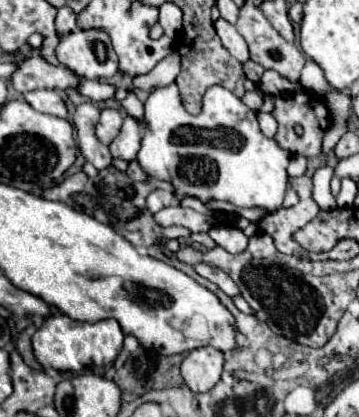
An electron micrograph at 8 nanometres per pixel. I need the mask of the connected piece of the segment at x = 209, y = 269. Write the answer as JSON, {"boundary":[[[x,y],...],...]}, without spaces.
{"boundary":[[[197,264],[197,266],[193,266],[193,268],[195,268],[195,272],[197,272],[199,276],[215,282],[227,296],[237,296],[237,294],[239,294],[237,284],[235,284],[223,270],[219,270],[219,268],[215,268],[215,266],[209,266],[209,264]]]}

